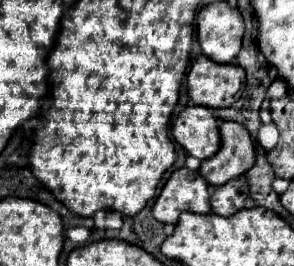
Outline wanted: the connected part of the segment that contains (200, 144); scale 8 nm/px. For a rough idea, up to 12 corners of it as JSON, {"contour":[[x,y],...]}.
{"contour":[[188,106],[172,134],[194,158],[220,150],[212,108]]}

